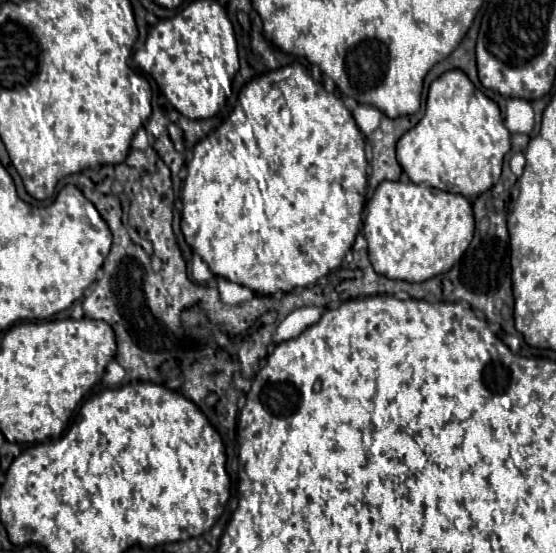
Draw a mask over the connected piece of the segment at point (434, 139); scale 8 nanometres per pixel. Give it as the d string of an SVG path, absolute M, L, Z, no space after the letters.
M449 70L429 86L425 116L397 142L397 160L413 184L427 184L445 192L461 194L465 198L475 198L487 192L497 182L503 158L509 148L511 134L507 134L507 128L503 126L499 106L481 90L477 90L465 72Z

